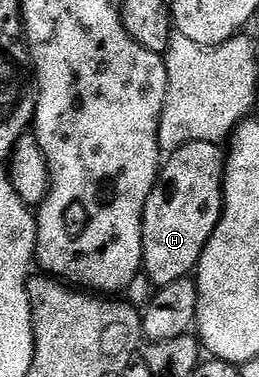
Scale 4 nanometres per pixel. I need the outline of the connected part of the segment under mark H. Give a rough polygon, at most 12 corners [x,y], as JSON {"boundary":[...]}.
{"boundary":[[184,141],[143,211],[143,272],[186,279],[223,212],[224,149]]}

